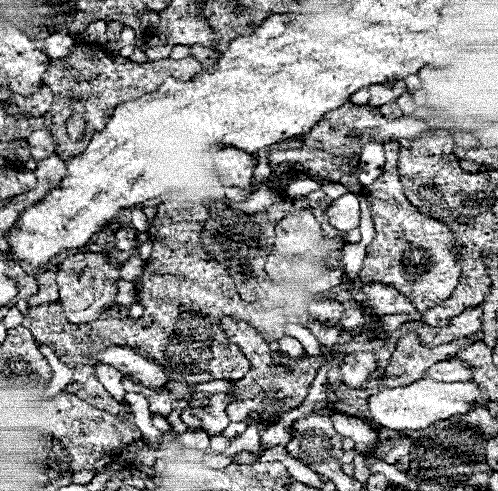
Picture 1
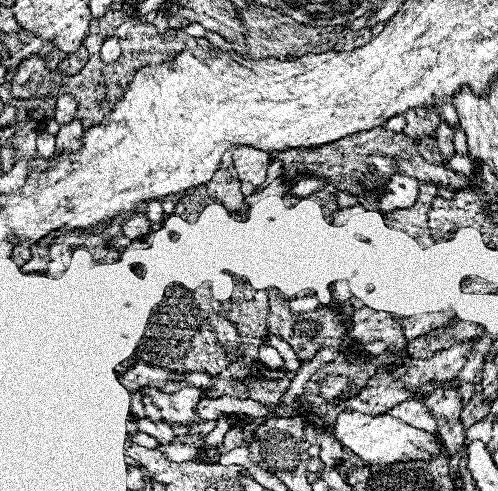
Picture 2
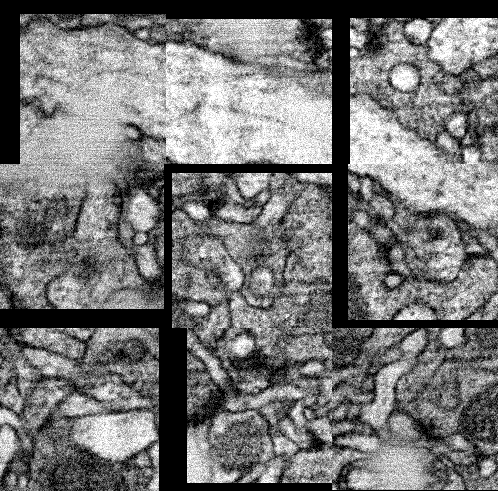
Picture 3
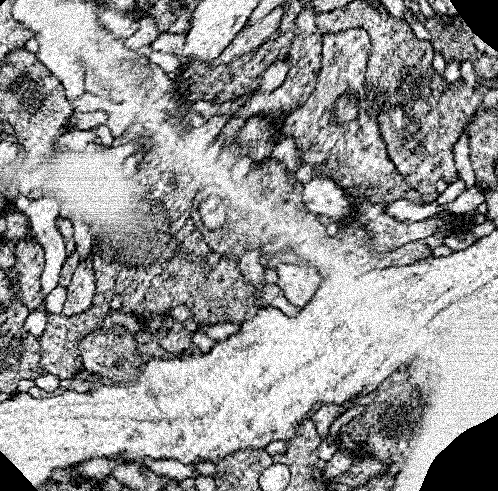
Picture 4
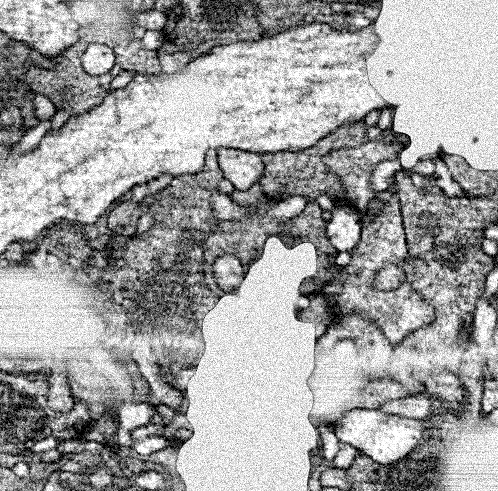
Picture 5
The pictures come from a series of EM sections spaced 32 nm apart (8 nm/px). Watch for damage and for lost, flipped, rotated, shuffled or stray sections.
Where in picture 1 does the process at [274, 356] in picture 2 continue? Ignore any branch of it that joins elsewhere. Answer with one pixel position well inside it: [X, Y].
[291, 347]

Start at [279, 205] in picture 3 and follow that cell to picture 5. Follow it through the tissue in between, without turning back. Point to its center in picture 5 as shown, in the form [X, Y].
[227, 211]

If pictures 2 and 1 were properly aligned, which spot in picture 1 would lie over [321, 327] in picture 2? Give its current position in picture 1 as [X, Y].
[337, 306]

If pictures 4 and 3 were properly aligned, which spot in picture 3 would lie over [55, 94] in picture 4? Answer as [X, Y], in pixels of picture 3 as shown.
[294, 473]

